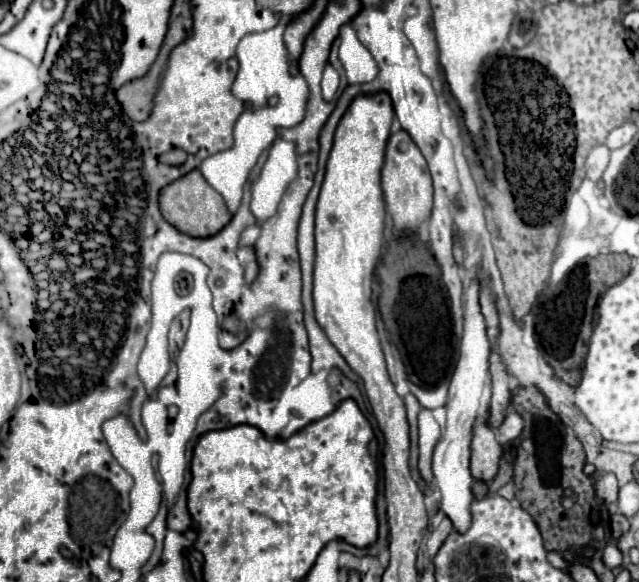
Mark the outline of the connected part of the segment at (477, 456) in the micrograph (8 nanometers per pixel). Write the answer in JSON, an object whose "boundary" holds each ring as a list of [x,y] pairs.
{"boundary":[[[486,416],[474,426],[474,438],[472,438],[472,460],[470,470],[474,480],[490,484],[498,474],[498,462],[500,462],[502,448],[496,442],[494,430],[488,430]]]}

